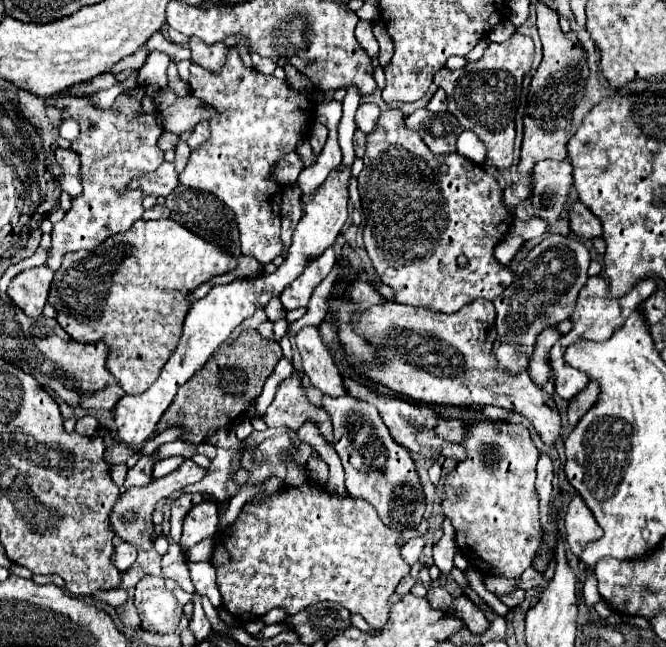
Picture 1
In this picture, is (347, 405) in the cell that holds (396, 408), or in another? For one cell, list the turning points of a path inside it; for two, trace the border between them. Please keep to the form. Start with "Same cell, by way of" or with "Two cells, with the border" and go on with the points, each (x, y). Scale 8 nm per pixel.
Two cells, with the border (345, 392), (349, 392), (352, 397), (371, 403), (376, 407), (392, 439), (409, 451)

